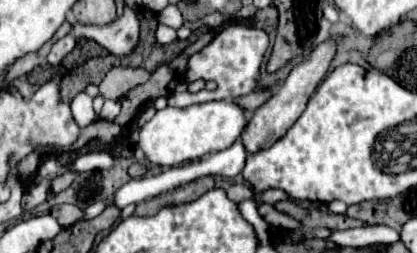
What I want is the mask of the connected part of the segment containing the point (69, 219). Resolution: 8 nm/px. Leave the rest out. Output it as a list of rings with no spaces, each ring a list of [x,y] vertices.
[[[64,204],[64,206],[54,206],[50,210],[50,214],[62,224],[62,226],[70,226],[74,222],[78,222],[82,218],[82,210],[72,206],[72,204]]]

